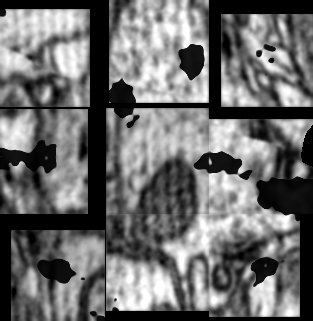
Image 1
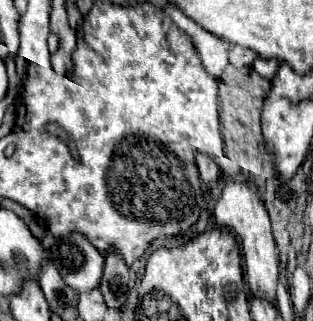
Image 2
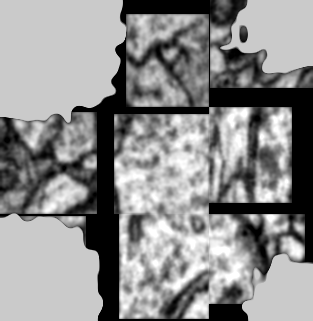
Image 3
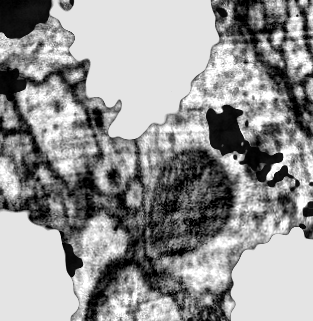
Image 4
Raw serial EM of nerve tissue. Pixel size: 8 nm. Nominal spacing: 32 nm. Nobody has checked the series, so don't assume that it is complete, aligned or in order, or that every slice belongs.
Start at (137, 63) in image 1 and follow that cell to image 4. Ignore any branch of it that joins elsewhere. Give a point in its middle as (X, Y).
(199, 97)

